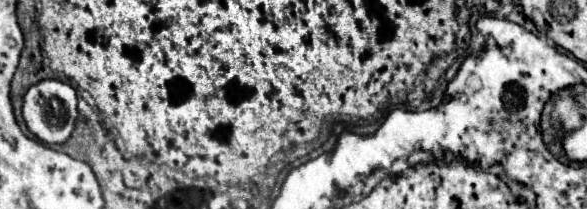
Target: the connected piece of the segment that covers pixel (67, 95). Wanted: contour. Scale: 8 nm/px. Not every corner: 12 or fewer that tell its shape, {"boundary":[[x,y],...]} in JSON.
{"boundary":[[47,79],[23,97],[39,141],[65,143],[79,117],[69,83]]}

